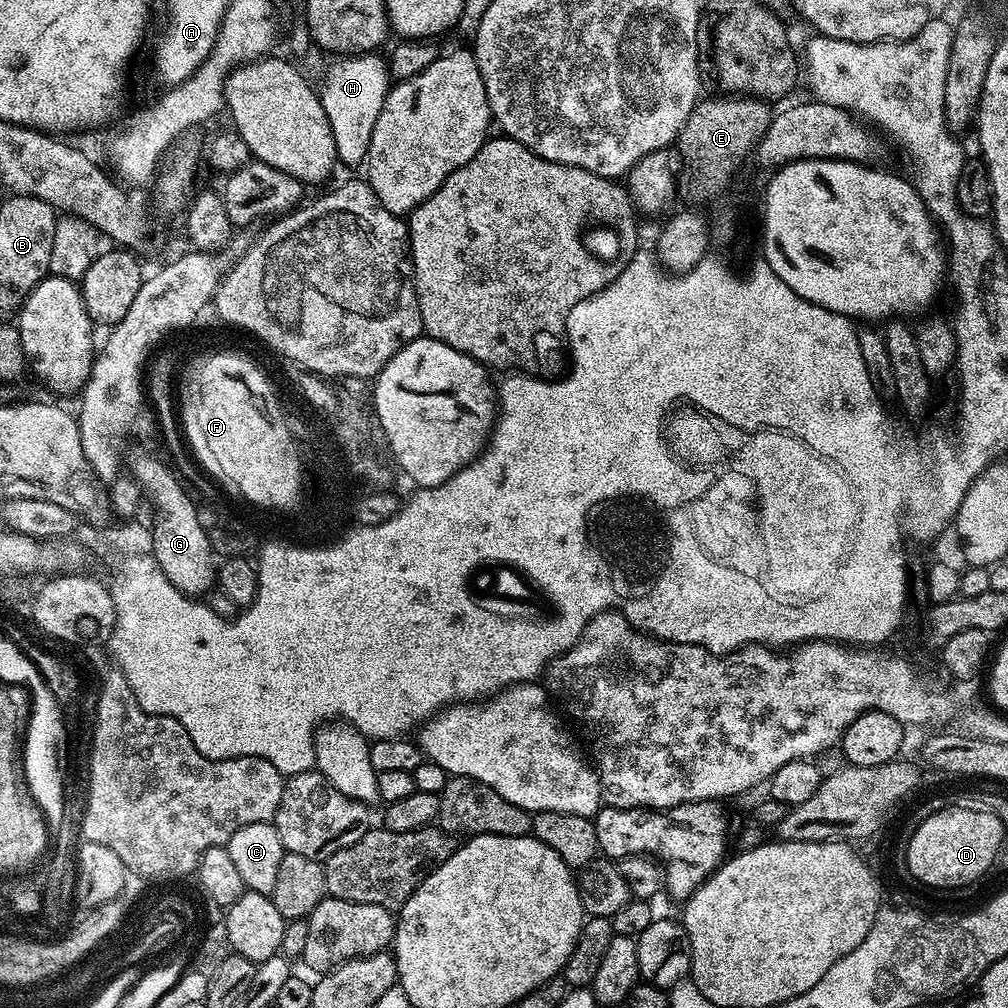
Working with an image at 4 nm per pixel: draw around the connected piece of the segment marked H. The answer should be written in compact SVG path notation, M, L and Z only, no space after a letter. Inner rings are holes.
M353 54L333 61L324 72L324 81L318 84L322 110L330 120L337 161L341 165L363 165L368 159L370 134L374 134L374 122L378 122L382 102L388 96L388 66L385 57L380 54Z

